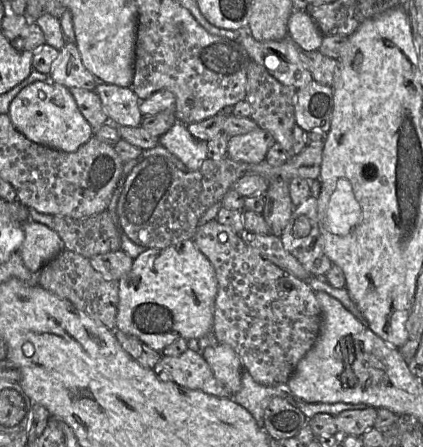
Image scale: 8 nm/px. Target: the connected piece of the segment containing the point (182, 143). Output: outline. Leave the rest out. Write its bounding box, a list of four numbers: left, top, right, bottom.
[159,121,208,171]

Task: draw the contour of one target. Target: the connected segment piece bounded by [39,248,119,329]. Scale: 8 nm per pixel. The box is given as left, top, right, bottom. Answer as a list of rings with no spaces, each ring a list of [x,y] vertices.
[[[67,248],[46,263],[39,273],[39,285],[72,302],[79,310],[109,329],[117,328],[119,280],[108,280],[95,270],[88,258]]]

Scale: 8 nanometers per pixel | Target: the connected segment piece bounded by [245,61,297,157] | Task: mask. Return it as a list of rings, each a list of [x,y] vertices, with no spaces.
[[[250,61],[246,73],[246,98],[251,107],[250,118],[262,128],[268,131],[276,143],[280,144],[293,157],[292,131],[295,122],[295,96],[297,90],[292,86],[286,86],[280,83],[276,78],[270,75],[264,67],[254,61]]]

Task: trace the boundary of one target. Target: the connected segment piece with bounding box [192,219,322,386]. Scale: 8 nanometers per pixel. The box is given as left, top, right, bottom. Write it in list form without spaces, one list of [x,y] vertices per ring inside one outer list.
[[[216,219],[198,226],[192,240],[211,262],[217,276],[218,292],[213,326],[217,341],[234,349],[240,357],[243,369],[247,369],[256,382],[266,386],[287,383],[298,362],[313,347],[321,331],[322,309],[315,292],[306,281],[262,257],[232,228]]]

